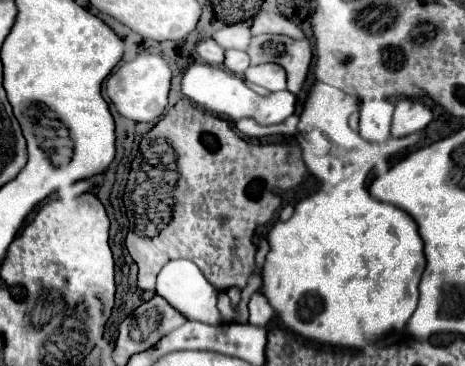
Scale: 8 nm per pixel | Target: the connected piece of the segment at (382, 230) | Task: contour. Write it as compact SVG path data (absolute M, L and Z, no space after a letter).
M317 82L305 100L301 120L293 114L288 123L275 125L274 130L259 124L257 139L267 135L295 134L297 131L303 160L311 174L321 180L321 190L301 200L295 206L295 214L287 222L277 222L267 236L271 248L263 266L265 296L277 312L281 326L301 334L304 340L357 350L375 342L375 338L385 332L401 330L405 326L417 308L417 286L427 260L417 222L405 210L375 200L361 186L361 178L355 178L357 166L371 166L377 162L377 144L369 144L347 126L347 118L355 110L359 110L359 100L355 96Z

